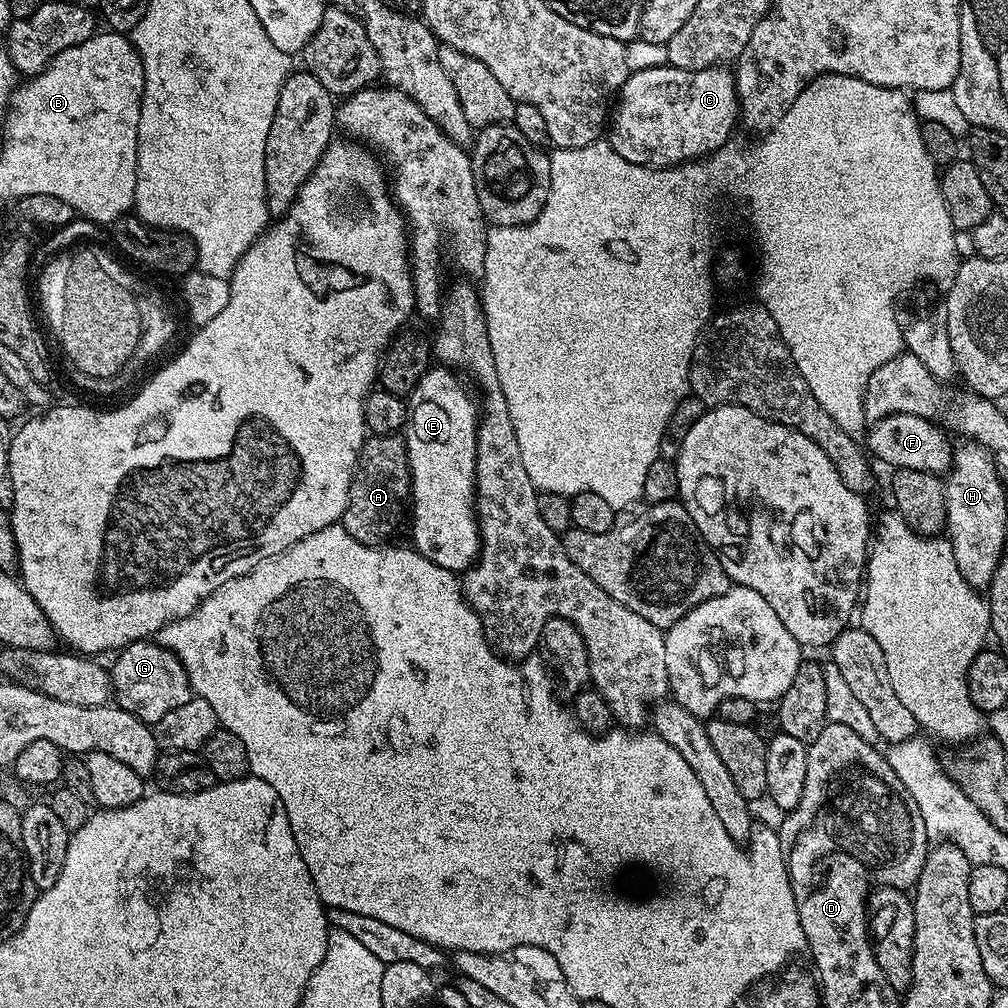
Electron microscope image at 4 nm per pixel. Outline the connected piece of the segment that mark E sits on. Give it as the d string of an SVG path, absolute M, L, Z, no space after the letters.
M429 367L407 397L408 423L403 429L404 445L408 451L408 465L412 471L410 520L412 516L411 547L430 562L446 570L463 574L476 562L480 554L480 525L474 507L476 478L476 430L478 427L478 400L464 389L464 384L453 369Z

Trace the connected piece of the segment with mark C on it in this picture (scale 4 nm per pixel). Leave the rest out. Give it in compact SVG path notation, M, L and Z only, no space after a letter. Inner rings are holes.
M671 66L636 68L618 93L606 132L607 143L626 158L626 162L647 168L675 168L677 164L687 164L717 152L723 144L729 143L731 136L728 135L738 124L736 77L724 68L727 67L713 66L697 72Z

